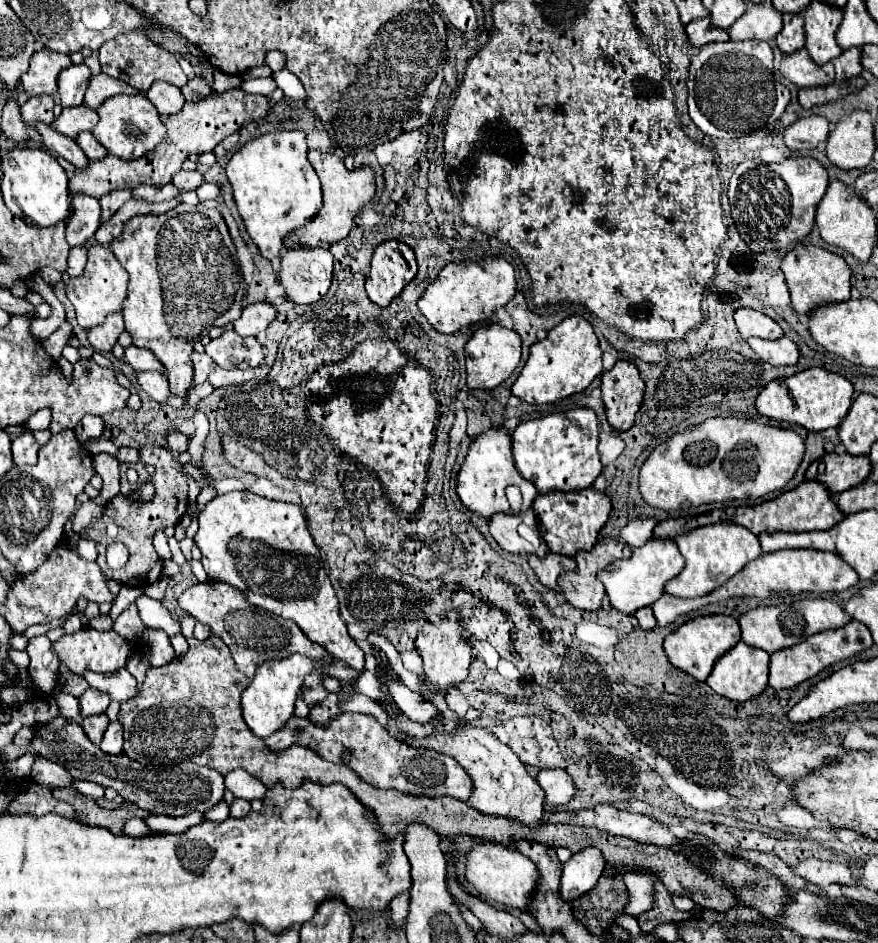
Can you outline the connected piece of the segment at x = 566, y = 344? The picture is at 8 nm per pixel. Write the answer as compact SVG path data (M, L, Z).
M572 314L554 326L544 340L532 344L526 366L512 386L512 394L528 404L550 404L582 392L598 374L602 374L602 350L598 338L582 316Z

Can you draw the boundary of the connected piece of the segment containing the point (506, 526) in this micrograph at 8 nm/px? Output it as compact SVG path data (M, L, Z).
M530 510L522 512L522 514L494 514L490 518L490 534L492 538L498 542L498 546L506 552L512 552L512 554L536 554L538 558L544 558L548 554L548 546L546 542L540 538L540 546L534 548L530 542L526 542L522 536L518 536L516 528L518 524L528 524L534 532L538 532L538 522L536 522L536 516Z

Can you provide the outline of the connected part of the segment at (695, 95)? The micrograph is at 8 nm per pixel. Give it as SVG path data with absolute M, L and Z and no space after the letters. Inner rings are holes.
M712 42L700 48L690 62L688 112L708 136L732 140L774 124L790 102L790 90L774 78L772 48L768 42Z

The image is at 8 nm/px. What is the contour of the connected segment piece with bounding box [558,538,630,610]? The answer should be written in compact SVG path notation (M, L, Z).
M600 538L592 550L588 552L576 552L574 560L576 560L576 570L574 572L562 572L562 576L558 578L558 586L562 590L562 594L566 596L566 600L580 610L598 610L602 606L602 598L606 596L602 582L598 580L598 572L604 570L608 564L612 564L618 558L628 558L630 556L630 546L624 544L618 538Z

